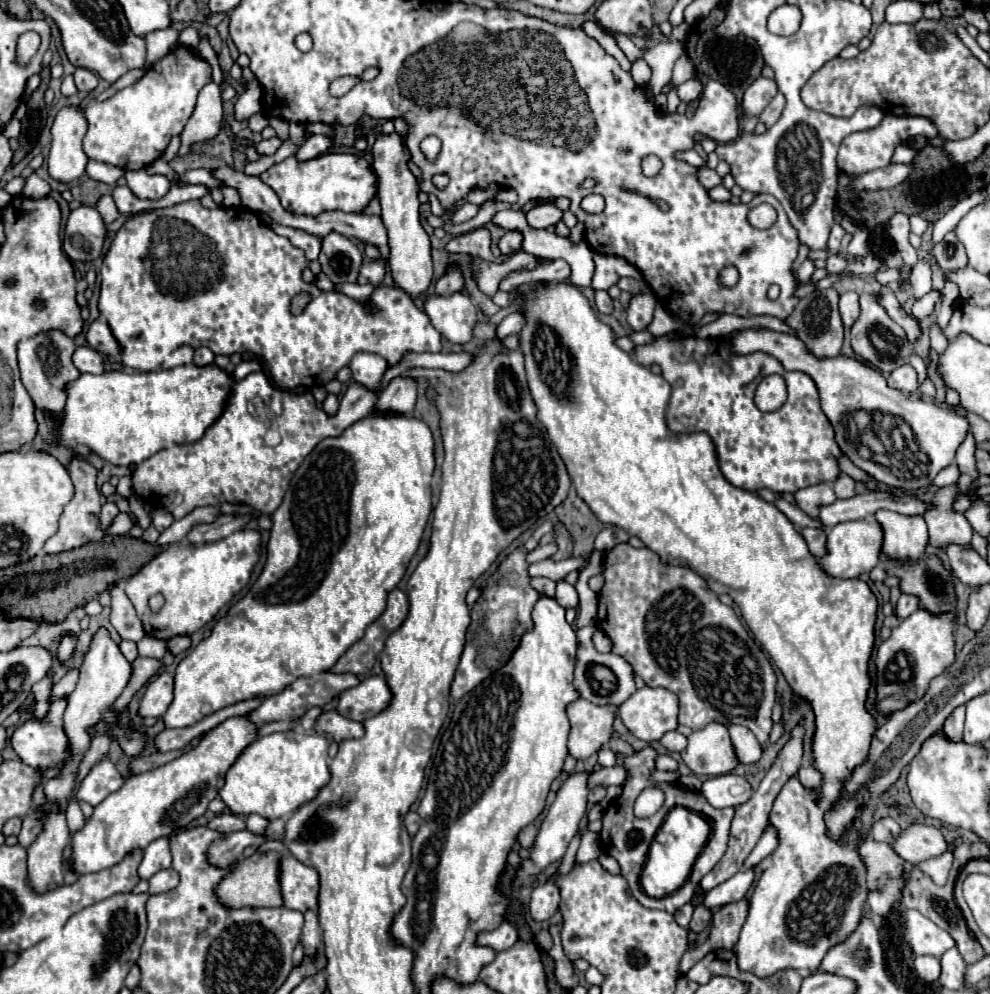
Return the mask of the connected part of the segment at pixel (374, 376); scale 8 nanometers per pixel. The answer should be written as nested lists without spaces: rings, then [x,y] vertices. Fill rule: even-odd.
[[[356,353],[350,361],[350,371],[354,381],[368,385],[368,389],[376,389],[380,385],[380,377],[388,369],[388,363],[384,357],[376,353]]]

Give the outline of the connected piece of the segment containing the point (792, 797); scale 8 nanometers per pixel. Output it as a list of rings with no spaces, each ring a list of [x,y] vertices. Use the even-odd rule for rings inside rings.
[[[552,283],[548,285],[546,289],[542,289],[538,285],[534,297],[530,299],[524,299],[524,305],[522,305],[524,313],[526,313],[526,327],[520,331],[520,349],[524,353],[524,359],[526,359],[526,373],[528,373],[528,387],[530,387],[530,393],[534,397],[534,403],[538,407],[538,417],[540,421],[544,423],[546,431],[548,431],[548,437],[550,441],[556,445],[560,457],[564,459],[566,463],[566,469],[568,469],[568,475],[578,491],[578,495],[584,499],[584,503],[592,509],[592,513],[602,521],[602,523],[608,523],[608,525],[616,525],[616,527],[622,527],[628,535],[636,535],[638,539],[642,539],[642,543],[652,549],[660,561],[664,565],[680,565],[680,567],[690,567],[692,571],[696,571],[700,577],[704,577],[708,581],[708,587],[716,593],[716,595],[722,595],[722,593],[728,593],[734,603],[740,607],[742,611],[742,617],[748,625],[749,631],[754,633],[754,639],[762,643],[762,647],[770,653],[770,657],[774,659],[776,667],[782,671],[782,675],[786,677],[794,697],[806,701],[812,711],[814,711],[814,725],[816,725],[816,731],[814,731],[814,739],[812,739],[812,767],[818,769],[822,773],[822,783],[814,789],[806,789],[800,781],[798,775],[792,775],[786,785],[782,787],[782,791],[778,793],[776,801],[774,801],[774,807],[770,811],[770,825],[776,829],[778,833],[778,847],[776,851],[770,855],[770,865],[762,871],[758,883],[756,883],[756,889],[750,897],[750,907],[748,907],[748,917],[746,917],[746,923],[740,931],[740,939],[734,947],[736,955],[738,955],[738,965],[740,969],[744,971],[752,971],[754,975],[758,977],[770,977],[772,973],[776,971],[782,971],[782,969],[796,969],[796,971],[802,971],[802,973],[814,973],[818,971],[822,959],[826,957],[828,949],[832,949],[834,945],[838,943],[844,943],[854,931],[856,927],[860,925],[864,913],[868,911],[868,883],[866,883],[866,865],[858,853],[858,845],[868,839],[868,829],[862,825],[862,813],[866,811],[864,805],[858,805],[856,807],[856,817],[852,821],[852,827],[850,827],[850,833],[856,833],[854,839],[850,839],[848,835],[850,833],[844,833],[840,839],[830,839],[828,837],[828,829],[826,829],[826,821],[824,821],[824,815],[826,811],[830,811],[834,807],[834,803],[840,801],[840,795],[842,795],[842,783],[846,779],[850,779],[850,775],[854,773],[856,767],[864,765],[866,759],[868,759],[868,753],[870,753],[870,743],[872,743],[872,737],[876,733],[876,717],[868,711],[866,707],[866,701],[868,701],[868,689],[872,685],[870,681],[870,671],[868,671],[868,663],[870,663],[870,657],[872,657],[872,651],[874,651],[874,637],[876,637],[876,631],[874,631],[874,625],[876,625],[876,611],[878,611],[878,599],[876,595],[870,591],[868,583],[864,583],[862,579],[854,577],[854,579],[840,579],[840,577],[830,577],[822,565],[820,565],[820,559],[816,559],[810,551],[808,551],[808,545],[804,541],[804,537],[794,529],[792,521],[782,513],[778,511],[772,503],[764,501],[762,497],[750,493],[750,491],[744,491],[744,489],[738,489],[734,487],[732,483],[728,483],[718,467],[718,459],[716,459],[716,449],[714,449],[714,443],[712,439],[706,435],[706,433],[692,433],[692,435],[672,435],[670,429],[666,427],[666,419],[664,419],[664,409],[668,405],[668,399],[670,399],[670,385],[664,381],[662,375],[654,375],[650,369],[642,367],[640,363],[636,363],[632,359],[630,353],[622,351],[620,347],[616,347],[614,343],[614,333],[608,325],[604,325],[602,321],[596,319],[596,315],[590,311],[590,305],[586,299],[582,299],[582,293],[572,287],[572,285],[564,285],[564,283]],[[566,359],[572,359],[572,379],[570,379],[570,385],[566,389],[566,395],[570,395],[570,401],[568,397],[564,395],[564,389],[558,389],[558,381],[562,375],[566,375]]]

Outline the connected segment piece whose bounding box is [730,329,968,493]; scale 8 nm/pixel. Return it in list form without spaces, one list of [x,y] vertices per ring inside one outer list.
[[[744,329],[732,337],[732,349],[740,355],[764,351],[776,357],[786,371],[804,371],[820,391],[822,411],[836,431],[844,455],[886,487],[920,491],[932,487],[936,473],[948,467],[968,435],[968,421],[926,399],[914,399],[888,387],[884,375],[854,357],[816,357],[794,335]]]

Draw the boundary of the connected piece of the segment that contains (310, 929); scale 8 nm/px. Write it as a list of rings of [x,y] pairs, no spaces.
[[[314,911],[304,913],[304,931],[302,931],[302,945],[306,955],[312,955],[322,943],[322,933],[320,933],[320,923],[318,915]]]

